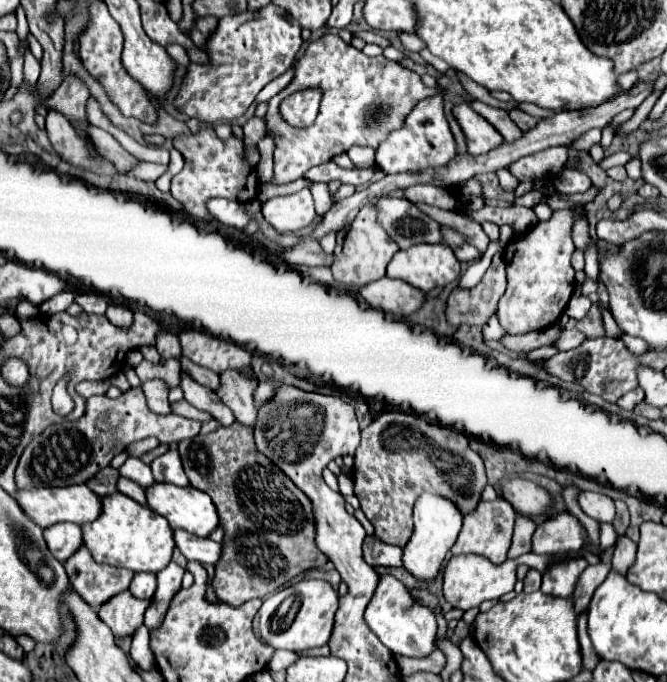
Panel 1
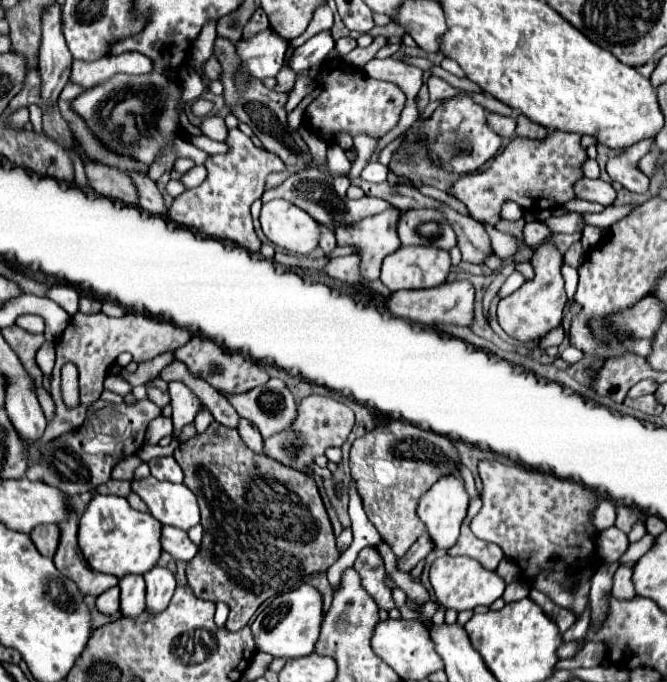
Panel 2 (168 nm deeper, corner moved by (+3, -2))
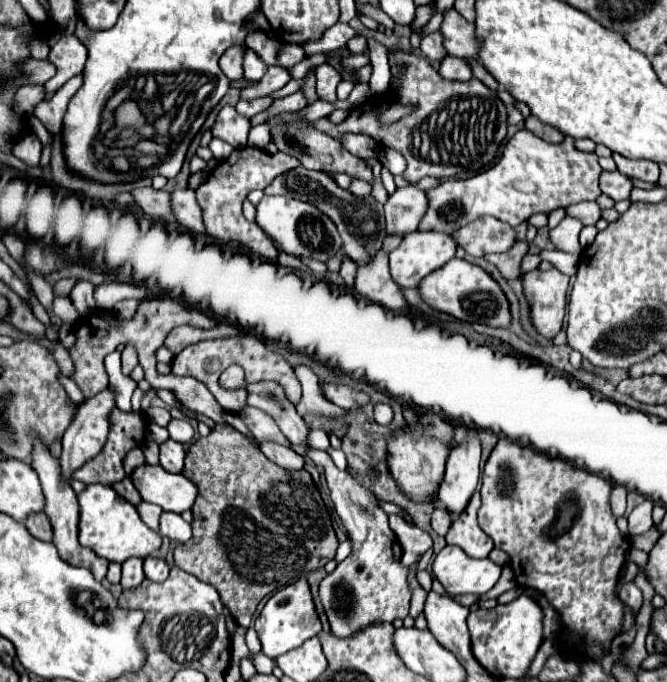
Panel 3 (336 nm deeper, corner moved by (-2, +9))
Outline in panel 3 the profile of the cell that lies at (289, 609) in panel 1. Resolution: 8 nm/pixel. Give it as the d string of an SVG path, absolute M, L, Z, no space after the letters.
M299 578L297 582L285 586L277 594L273 594L267 600L267 604L263 606L259 618L255 620L255 630L263 644L261 652L267 654L269 658L277 658L277 656L301 646L305 640L317 636L321 632L321 620L317 616L315 604L313 604L307 578Z

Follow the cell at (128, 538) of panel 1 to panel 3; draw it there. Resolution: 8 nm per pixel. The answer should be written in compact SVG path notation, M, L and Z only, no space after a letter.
M89 484L79 494L81 518L79 518L79 542L85 548L91 548L97 556L123 564L125 560L137 556L147 558L161 548L159 532L151 530L139 516L137 508L131 502L121 498L111 486L105 484Z

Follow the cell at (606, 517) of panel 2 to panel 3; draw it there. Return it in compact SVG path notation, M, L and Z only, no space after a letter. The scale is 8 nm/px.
M613 486L613 490L611 490L611 510L617 518L623 516L623 512L625 512L625 498L627 498L627 490L623 486Z

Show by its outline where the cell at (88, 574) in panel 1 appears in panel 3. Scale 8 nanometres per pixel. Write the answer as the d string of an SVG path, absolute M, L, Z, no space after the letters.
M35 440L33 442L33 450L31 450L31 466L33 466L33 470L37 472L37 476L41 480L41 488L43 488L45 500L47 500L45 514L49 516L49 520L53 524L53 544L57 546L59 556L65 562L73 564L73 566L85 566L85 568L89 568L91 574L95 576L95 580L101 582L105 578L105 574L107 574L109 562L105 558L99 558L93 550L83 548L79 544L79 540L77 540L77 536L79 536L79 502L77 502L75 490L71 488L71 482L67 478L63 478L59 458L55 458L51 454L51 450L45 444L41 444L41 440Z

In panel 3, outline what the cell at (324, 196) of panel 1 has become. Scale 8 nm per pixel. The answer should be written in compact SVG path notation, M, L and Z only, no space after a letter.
M343 256L343 262L341 262L341 268L339 268L339 274L341 274L341 278L345 280L345 284L353 290L353 276L355 276L355 270L357 270L357 264L351 260L351 258L347 258L347 256Z

